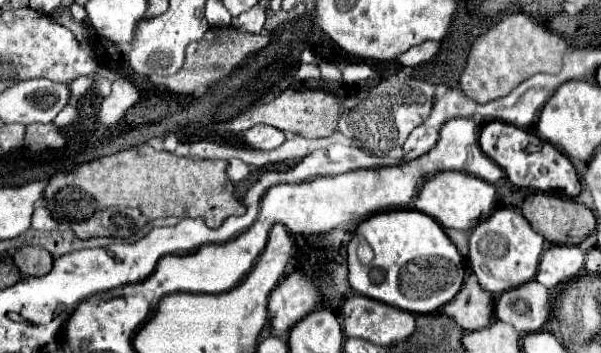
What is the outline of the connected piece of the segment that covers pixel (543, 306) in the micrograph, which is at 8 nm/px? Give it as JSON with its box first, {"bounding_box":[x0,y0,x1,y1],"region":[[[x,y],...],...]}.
{"bounding_box":[496,281,548,335],"region":[[[528,281],[502,293],[496,303],[496,317],[514,325],[514,329],[522,335],[540,331],[548,313],[548,289],[536,281]]]}

